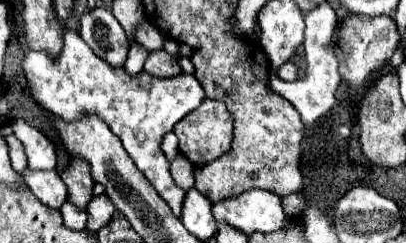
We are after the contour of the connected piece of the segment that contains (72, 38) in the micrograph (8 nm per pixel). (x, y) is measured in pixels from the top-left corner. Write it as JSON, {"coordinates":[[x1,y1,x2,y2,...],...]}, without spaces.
{"coordinates":[[63,29,63,49,57,57,49,57,47,51,27,53,23,71,29,81,33,99,43,109,59,115,65,121,75,121,85,113,99,115,121,139,137,169,149,179,155,191,171,207,173,215,181,217,187,191,173,181,169,173,169,159,161,151,161,141,163,135,169,133,179,119,197,109,205,99,205,91,195,75,181,73,169,79,151,77,145,71,129,75,125,67,115,69,107,65,107,61,99,59,75,29]]}

